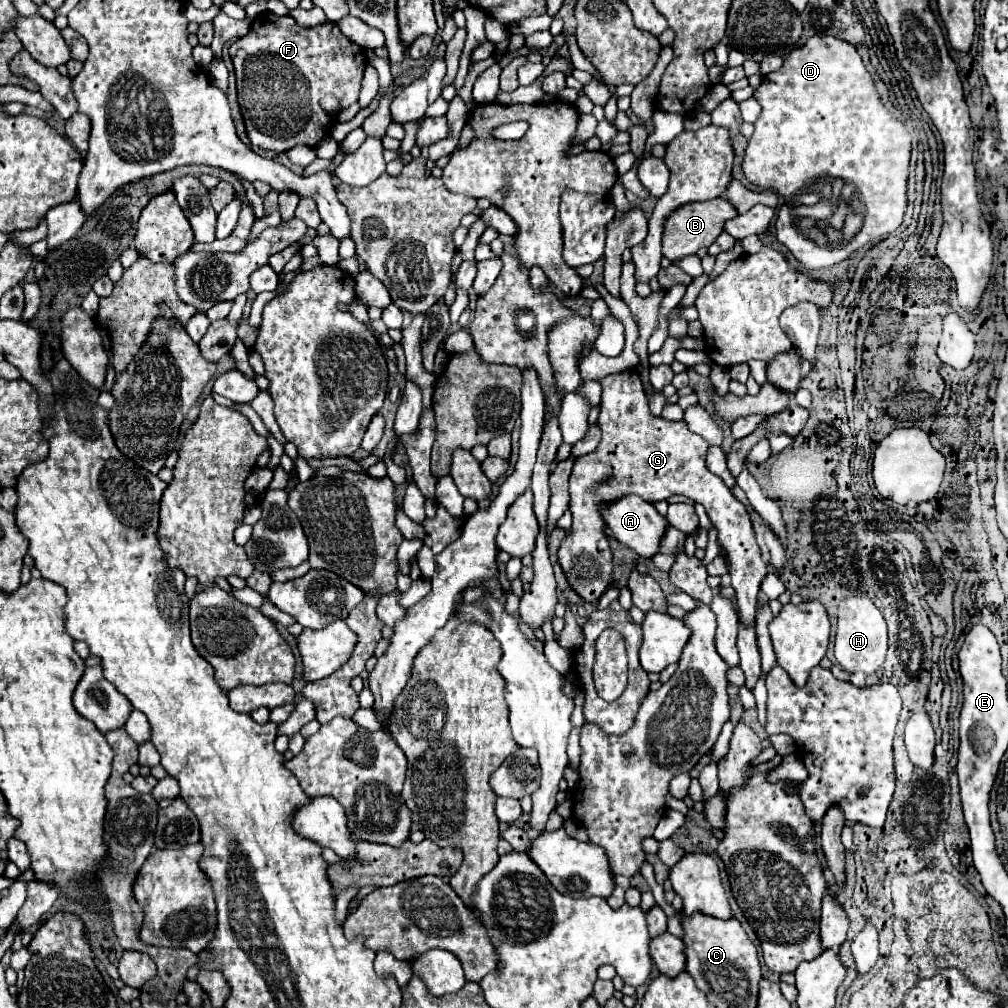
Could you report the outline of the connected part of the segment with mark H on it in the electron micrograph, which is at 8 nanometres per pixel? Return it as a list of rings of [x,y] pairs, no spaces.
[[[848,597],[838,607],[838,631],[834,641],[834,655],[838,665],[848,673],[866,673],[874,675],[880,665],[884,663],[888,649],[888,635],[886,635],[886,621],[876,605],[866,597]]]

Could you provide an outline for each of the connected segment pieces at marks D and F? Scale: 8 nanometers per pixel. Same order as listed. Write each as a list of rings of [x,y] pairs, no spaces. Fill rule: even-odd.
[[[810,37],[802,47],[794,49],[778,71],[768,73],[762,85],[754,91],[754,97],[762,105],[762,113],[754,123],[754,133],[748,141],[744,155],[744,175],[750,183],[772,189],[782,197],[782,205],[776,219],[776,235],[792,255],[806,269],[832,267],[848,259],[854,251],[866,243],[876,243],[890,235],[904,217],[906,211],[906,181],[910,163],[910,133],[908,129],[884,107],[874,79],[866,71],[856,47],[836,37]],[[820,179],[844,179],[856,187],[858,199],[864,205],[864,221],[860,231],[848,243],[840,243],[840,233],[830,223],[818,223],[818,219],[802,217],[796,211],[796,197]]]
[[[270,11],[260,13],[252,21],[248,35],[240,37],[230,45],[230,57],[236,71],[238,103],[244,115],[250,145],[270,149],[274,153],[284,153],[294,145],[316,147],[322,139],[330,137],[334,117],[322,109],[320,99],[324,95],[334,95],[340,101],[340,109],[350,107],[354,101],[358,101],[360,81],[368,63],[364,49],[346,39],[334,21],[326,21],[318,27],[306,29],[300,27],[294,17],[278,17]]]

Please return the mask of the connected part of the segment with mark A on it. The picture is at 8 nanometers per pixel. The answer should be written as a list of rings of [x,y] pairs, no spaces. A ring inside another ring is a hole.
[[[624,495],[614,501],[598,503],[598,511],[606,523],[608,535],[618,539],[622,545],[636,551],[640,557],[654,557],[660,547],[660,535],[664,535],[664,517],[654,509],[652,503],[636,497],[636,495]]]

